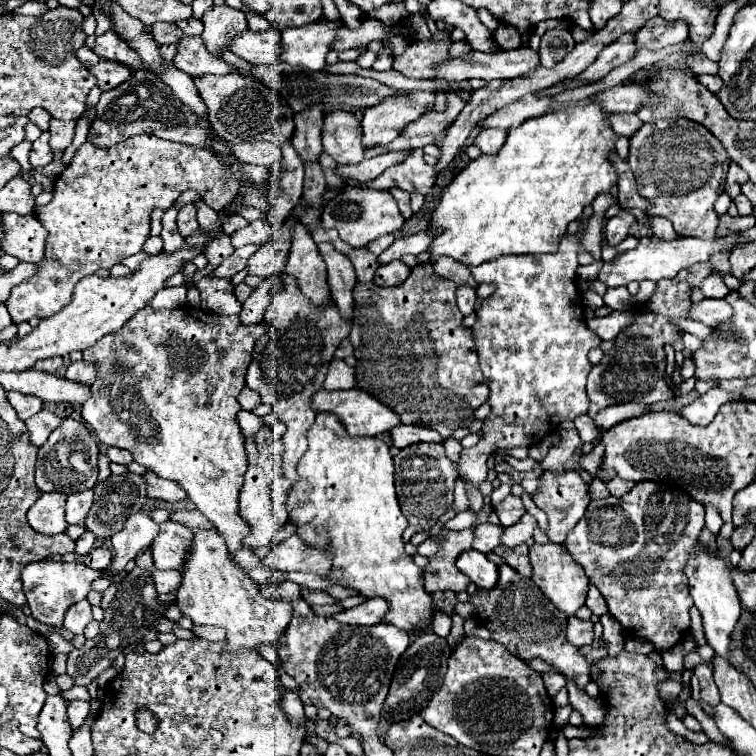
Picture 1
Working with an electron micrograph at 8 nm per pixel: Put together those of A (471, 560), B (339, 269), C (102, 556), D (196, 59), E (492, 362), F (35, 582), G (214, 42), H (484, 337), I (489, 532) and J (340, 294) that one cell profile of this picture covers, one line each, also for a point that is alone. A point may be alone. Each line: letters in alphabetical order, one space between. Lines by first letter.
A
B J
C
D
E H
F
G
I

